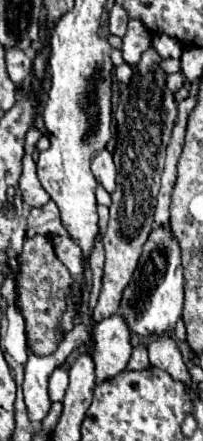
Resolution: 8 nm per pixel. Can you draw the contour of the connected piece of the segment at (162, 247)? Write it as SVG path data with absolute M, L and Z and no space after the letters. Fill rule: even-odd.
M153 225L149 241L143 247L133 281L123 293L121 315L129 323L135 335L163 335L171 331L183 311L183 267L181 267L181 247L173 237L169 227Z

